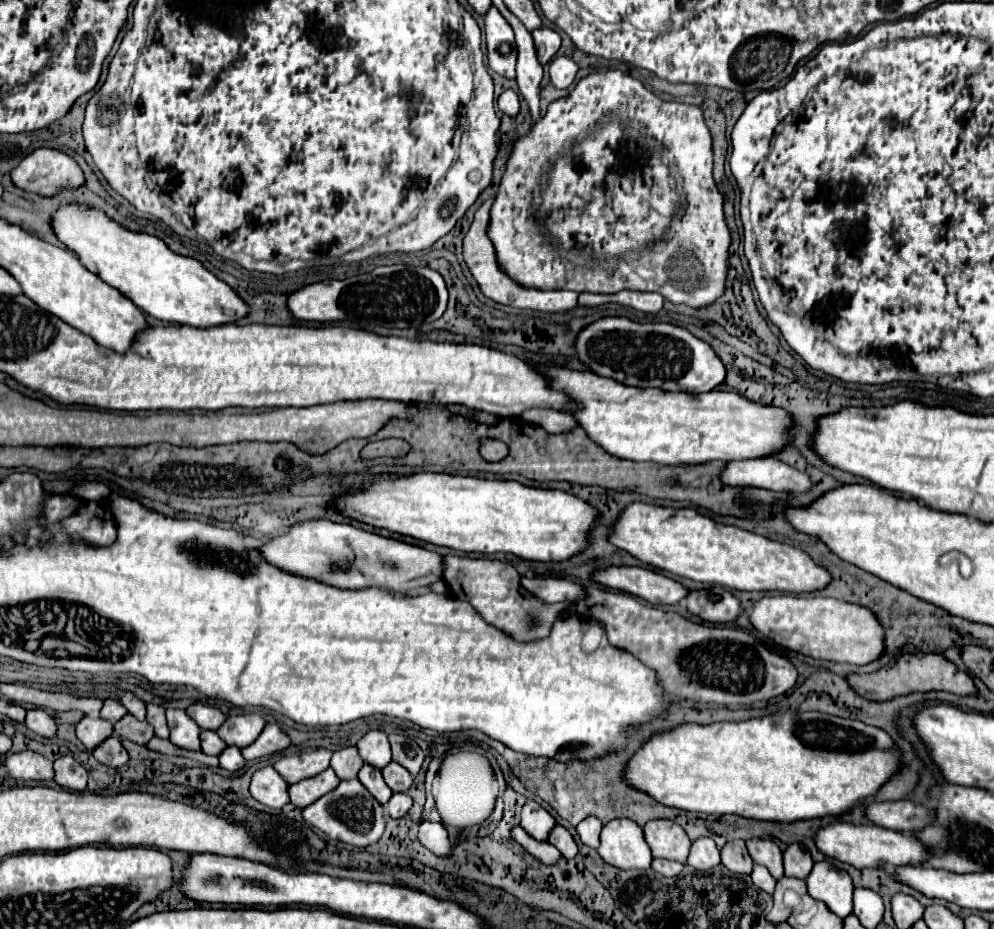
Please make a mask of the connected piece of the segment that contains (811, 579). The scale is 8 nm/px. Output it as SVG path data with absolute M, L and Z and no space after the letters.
M634 502L622 512L610 542L654 568L730 590L776 590L782 594L804 596L822 590L832 582L832 574L828 574L824 566L818 566L804 550L768 540L736 526L718 524L690 508L674 510Z

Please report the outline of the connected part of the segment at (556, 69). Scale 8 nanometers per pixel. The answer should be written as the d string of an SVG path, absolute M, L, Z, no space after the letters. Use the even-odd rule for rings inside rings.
M558 56L558 58L554 58L554 60L550 62L550 80L552 80L552 84L554 84L556 88L560 88L560 90L568 88L568 86L574 82L576 72L578 72L576 62L572 62L572 60L566 58L566 56Z

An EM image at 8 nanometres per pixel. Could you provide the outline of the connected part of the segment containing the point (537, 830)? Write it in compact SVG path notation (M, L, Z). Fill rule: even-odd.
M528 800L522 808L522 828L536 840L546 840L550 828L556 824L556 820L546 812L538 802Z

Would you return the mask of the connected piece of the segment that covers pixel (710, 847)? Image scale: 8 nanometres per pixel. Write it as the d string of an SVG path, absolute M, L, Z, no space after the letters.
M698 838L692 842L688 864L694 866L696 870L708 870L712 866L720 864L720 850L714 844L712 838Z

